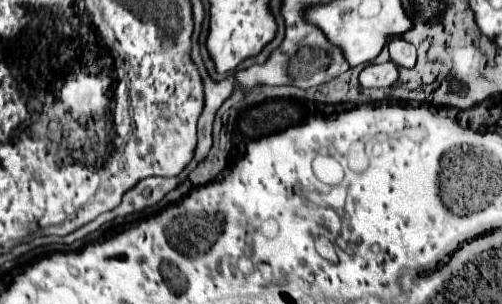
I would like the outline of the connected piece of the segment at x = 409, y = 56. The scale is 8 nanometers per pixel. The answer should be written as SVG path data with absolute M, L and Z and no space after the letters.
M396 38L390 42L390 58L398 64L398 66L404 66L404 68L414 68L416 64L416 48L402 40L402 38Z

